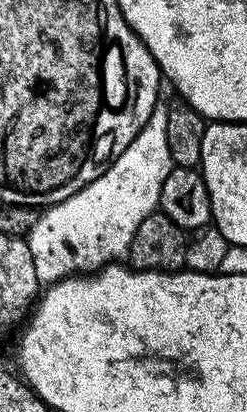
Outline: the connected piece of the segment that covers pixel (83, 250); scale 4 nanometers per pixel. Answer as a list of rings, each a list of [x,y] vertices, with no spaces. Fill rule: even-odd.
[[[155,101],[152,116],[142,131],[99,178],[68,196],[68,200],[45,207],[39,213],[36,228],[28,236],[39,283],[53,284],[64,278],[97,272],[129,255],[136,228],[140,228],[144,216],[159,209],[160,192],[172,169],[168,152],[169,111],[167,103]]]

